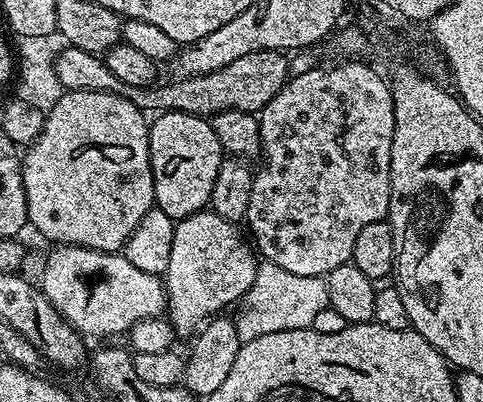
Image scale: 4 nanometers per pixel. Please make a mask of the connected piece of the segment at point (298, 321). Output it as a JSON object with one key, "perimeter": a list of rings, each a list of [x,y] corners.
{"perimeter":[[[272,261],[258,266],[252,286],[241,300],[243,310],[234,318],[240,342],[252,341],[261,335],[273,335],[273,331],[310,329],[313,318],[329,306],[329,287],[322,277],[293,275],[285,267],[277,267]]]}

